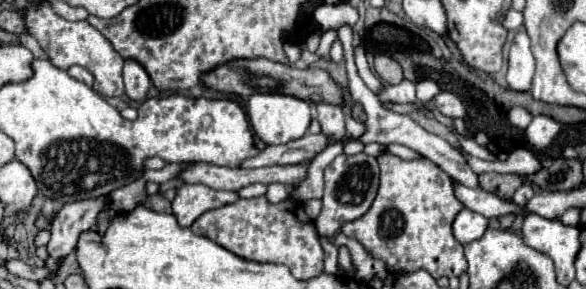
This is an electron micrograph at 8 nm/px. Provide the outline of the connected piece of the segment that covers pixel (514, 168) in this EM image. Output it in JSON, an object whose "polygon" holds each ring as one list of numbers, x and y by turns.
{"polygon":[[518,148,512,150,506,162,486,162,486,160,478,160,468,156,468,162,472,166,474,172,482,174,482,172,510,172,510,174,536,174,540,170,540,160,536,158,536,154,528,148]]}

